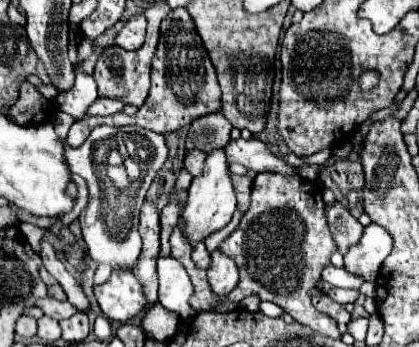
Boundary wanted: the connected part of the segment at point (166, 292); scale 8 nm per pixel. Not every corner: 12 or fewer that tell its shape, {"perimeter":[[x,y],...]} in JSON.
{"perimeter":[[174,257],[158,259],[158,301],[192,319],[192,283]]}

